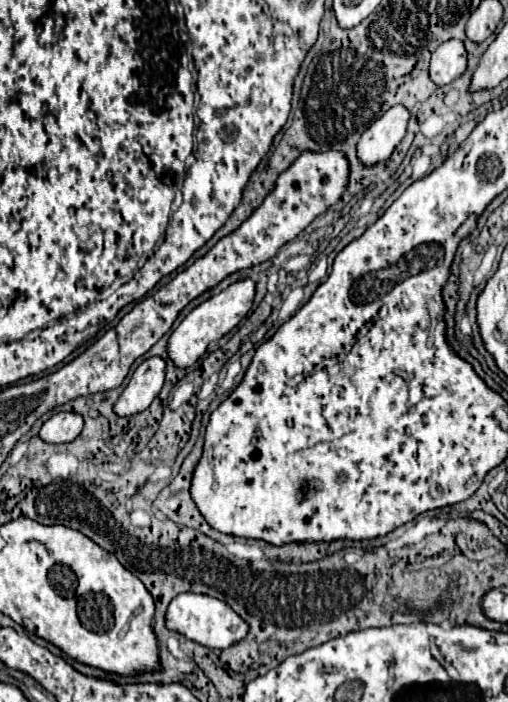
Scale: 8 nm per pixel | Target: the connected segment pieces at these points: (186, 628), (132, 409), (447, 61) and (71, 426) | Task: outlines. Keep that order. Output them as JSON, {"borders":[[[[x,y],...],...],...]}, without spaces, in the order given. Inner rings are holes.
{"borders":[[[[180,593],[170,601],[166,609],[166,627],[210,649],[230,647],[240,641],[248,631],[244,621],[240,621],[240,617],[236,617],[236,611],[232,611],[224,601],[196,593]]],[[[148,357],[142,361],[130,377],[130,383],[122,391],[114,405],[116,415],[130,417],[150,407],[154,397],[160,393],[166,379],[166,361],[162,357]]],[[[458,39],[442,43],[430,61],[430,79],[442,87],[460,77],[466,69],[466,49]]],[[[72,411],[54,413],[40,429],[40,437],[46,443],[70,443],[74,441],[84,427],[84,419]]]]}

